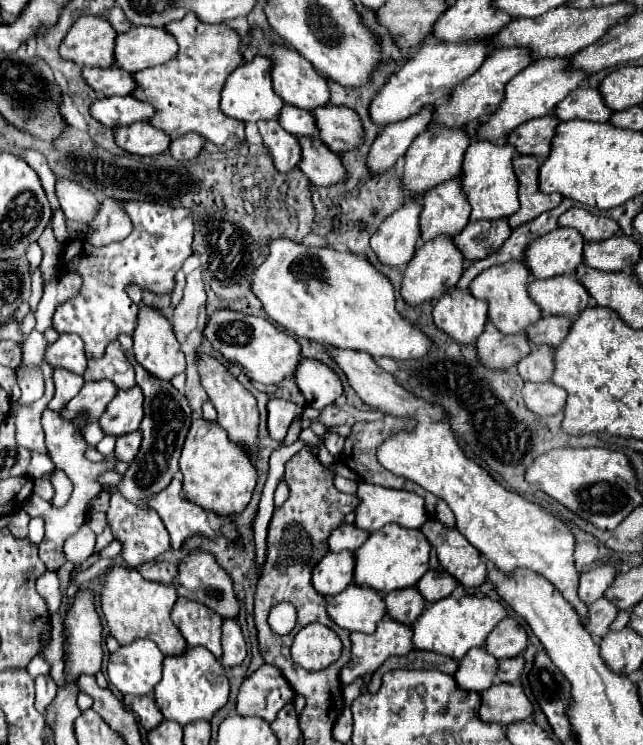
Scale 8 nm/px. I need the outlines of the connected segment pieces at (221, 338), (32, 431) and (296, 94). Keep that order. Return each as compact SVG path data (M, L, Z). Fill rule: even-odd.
M216 309L206 321L202 335L212 345L212 349L220 353L228 363L238 363L250 381L258 381L264 385L290 379L300 361L300 345L294 337L278 331L270 321L262 317L252 317L232 309Z
M42 363L42 371L44 371L44 381L46 381L44 395L30 405L20 405L20 403L12 401L12 409L10 409L10 415L14 417L14 423L16 423L16 441L22 447L26 447L30 451L38 451L38 453L46 451L44 431L40 427L40 415L46 409L48 401L52 399L52 391L54 391L54 383L52 383L54 371L50 371L50 367L46 367L46 363Z
M252 25L250 27L250 39L244 41L244 51L242 57L246 63L250 63L254 57L268 57L272 61L272 87L276 91L276 95L280 95L288 105L296 105L300 109L316 109L316 107L324 107L330 101L330 91L328 91L328 83L326 79L312 67L312 63L308 63L296 49L288 47L282 41L272 41L268 37L264 37L262 29Z

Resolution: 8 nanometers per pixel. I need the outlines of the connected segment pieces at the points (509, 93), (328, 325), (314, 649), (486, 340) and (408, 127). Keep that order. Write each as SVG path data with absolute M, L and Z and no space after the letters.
M540 59L540 63L530 63L524 71L512 77L506 83L504 99L498 109L476 129L476 139L496 143L500 137L512 133L518 125L552 113L554 107L582 83L582 79L576 79L576 75L564 75L564 63L568 63L568 59Z
M276 239L270 243L268 257L252 275L252 293L260 299L262 309L284 329L296 337L318 341L326 347L366 351L372 357L418 359L428 351L428 339L410 321L402 319L394 309L394 287L380 275L364 257L350 251L336 251L332 247L304 247L290 239Z
M310 623L308 627L300 629L292 645L292 655L296 655L296 663L300 663L308 671L320 671L328 667L340 657L340 651L340 639L320 623Z
M486 323L484 333L476 341L476 351L480 363L490 371L506 371L518 365L530 353L530 343L524 339L524 333L508 337L496 333L492 323Z
M424 107L424 111L416 113L412 119L384 127L368 153L366 165L370 173L380 175L386 173L390 167L394 167L396 161L404 157L410 143L428 127L430 121L432 121L432 107Z

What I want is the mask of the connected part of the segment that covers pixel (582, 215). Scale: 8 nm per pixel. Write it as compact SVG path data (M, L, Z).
M572 207L566 213L562 213L560 219L558 219L558 225L560 227L572 227L572 229L580 231L580 235L586 241L604 241L604 239L610 239L620 229L620 227L616 227L616 221L612 221L608 217L592 215L590 211L582 209L582 207Z

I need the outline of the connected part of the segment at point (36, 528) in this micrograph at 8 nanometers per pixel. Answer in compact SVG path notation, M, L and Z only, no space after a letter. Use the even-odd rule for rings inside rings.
M38 517L38 519L32 519L30 521L30 533L28 533L28 539L32 545L38 545L44 537L44 521Z

